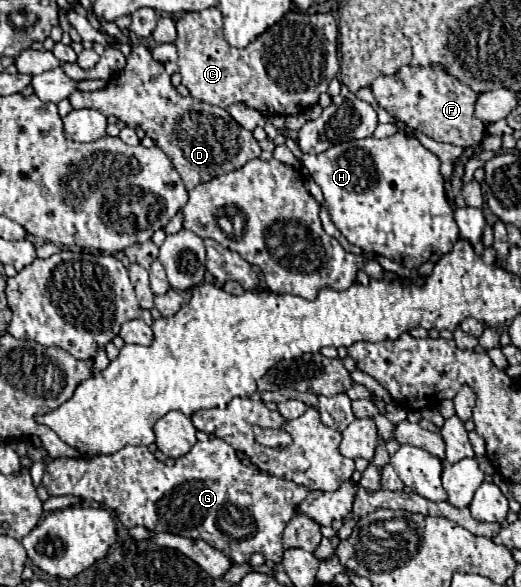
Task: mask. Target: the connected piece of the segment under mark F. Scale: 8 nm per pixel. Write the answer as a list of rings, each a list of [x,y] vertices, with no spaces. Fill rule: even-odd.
[[[404,66],[400,72],[396,72],[396,76],[376,78],[376,82],[372,84],[372,92],[378,104],[390,112],[390,116],[404,120],[410,128],[424,132],[436,142],[448,142],[468,148],[484,138],[486,126],[474,116],[474,104],[478,94],[470,88],[464,88],[464,84],[448,76],[440,66]]]

